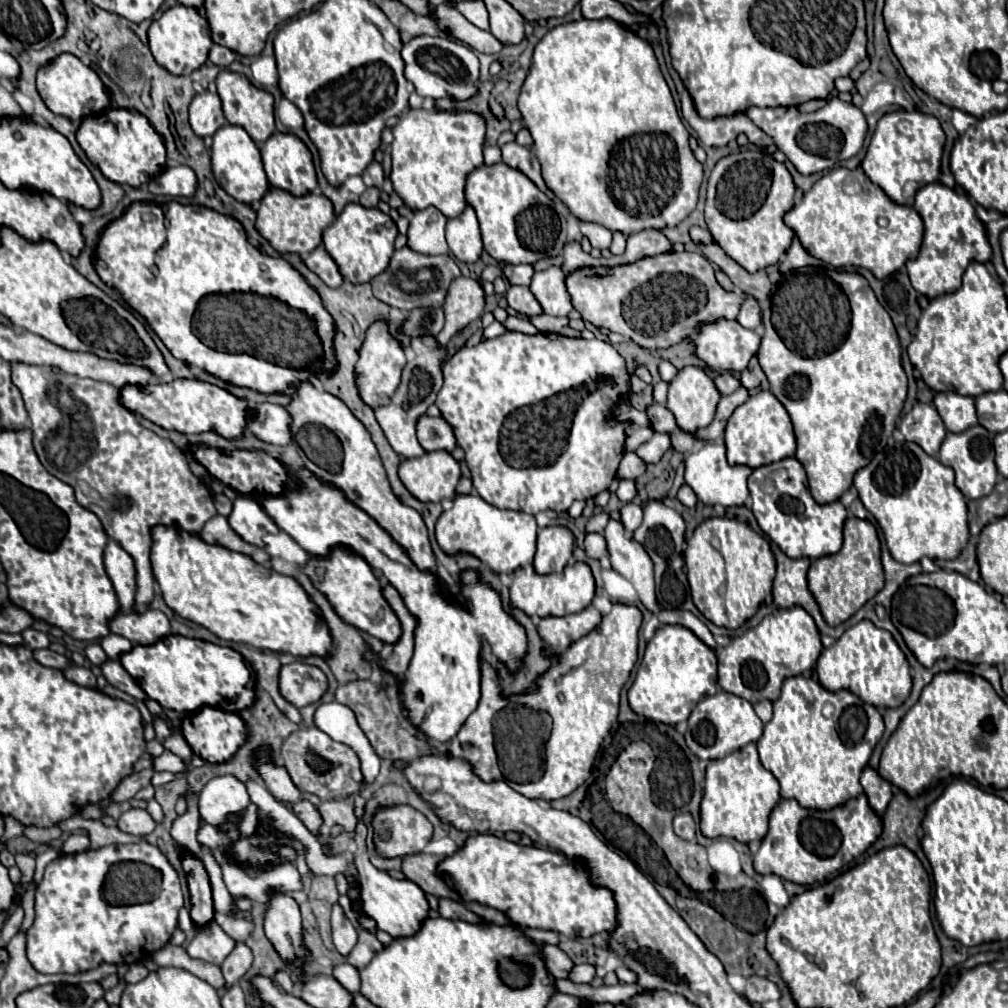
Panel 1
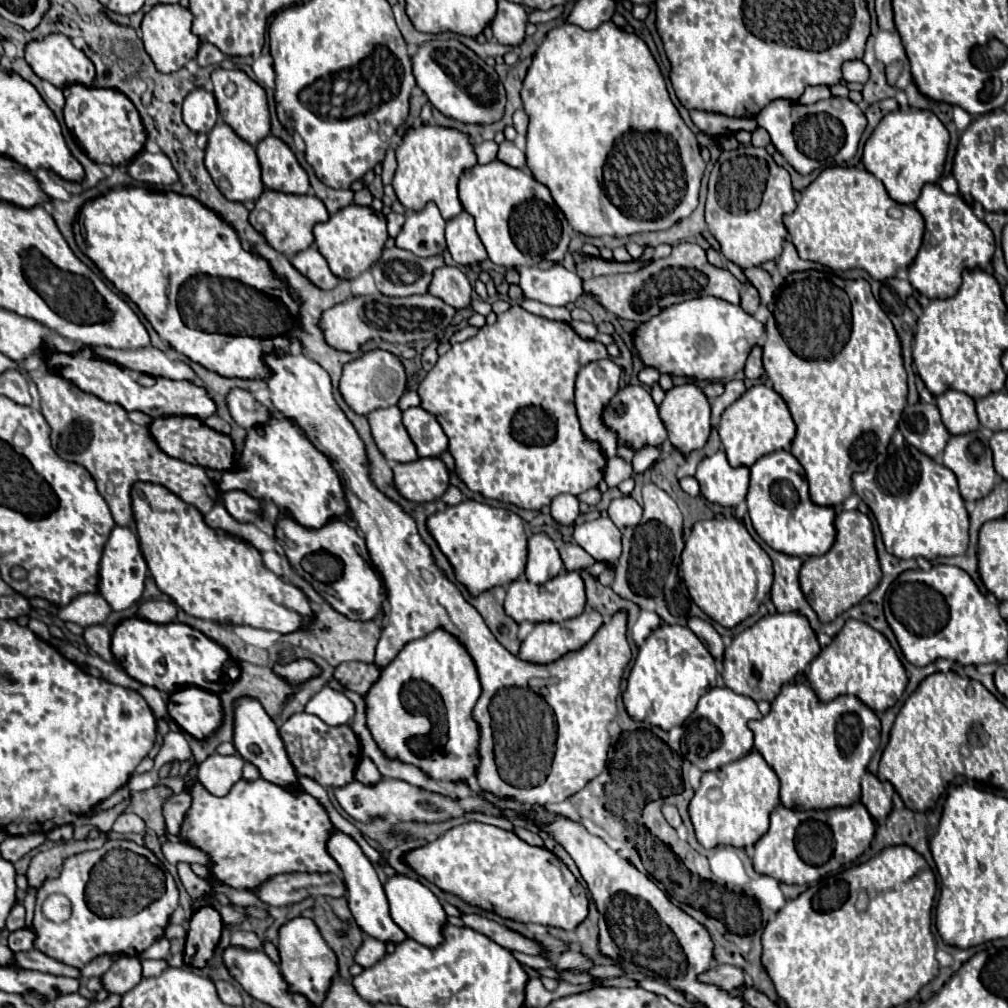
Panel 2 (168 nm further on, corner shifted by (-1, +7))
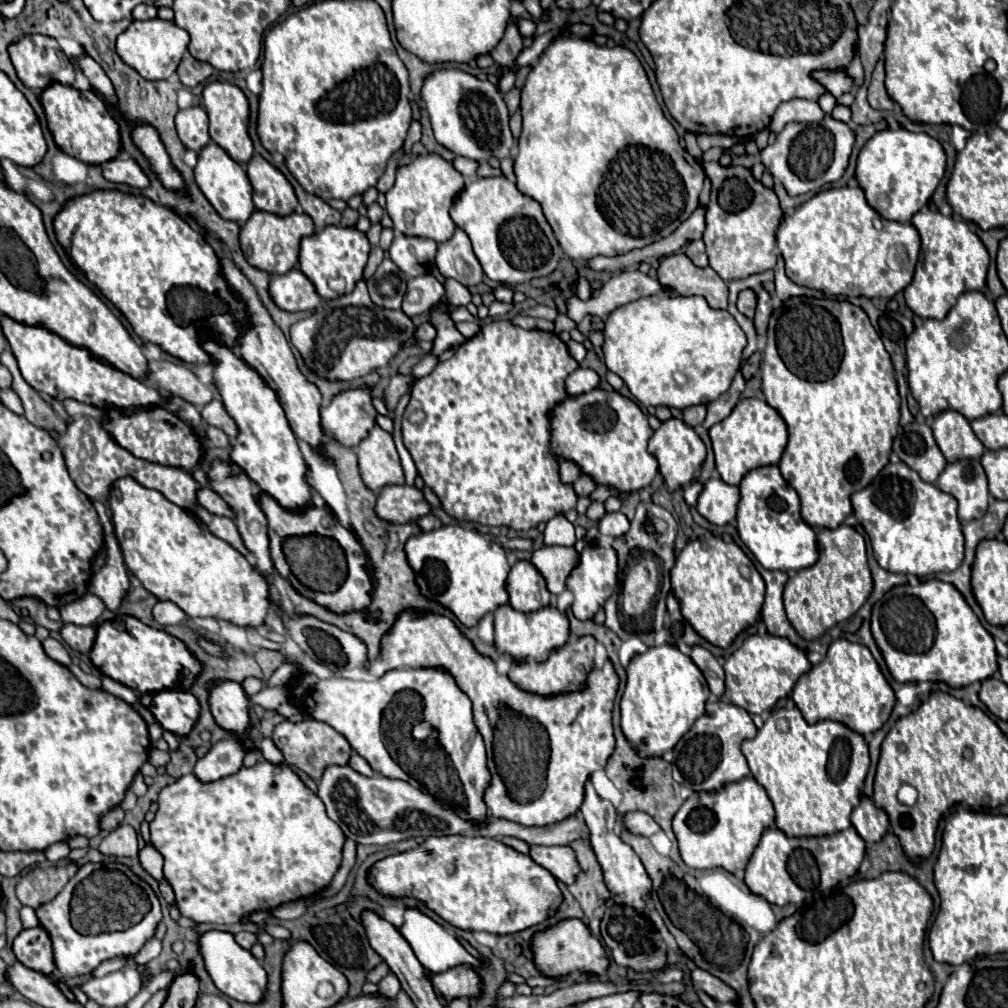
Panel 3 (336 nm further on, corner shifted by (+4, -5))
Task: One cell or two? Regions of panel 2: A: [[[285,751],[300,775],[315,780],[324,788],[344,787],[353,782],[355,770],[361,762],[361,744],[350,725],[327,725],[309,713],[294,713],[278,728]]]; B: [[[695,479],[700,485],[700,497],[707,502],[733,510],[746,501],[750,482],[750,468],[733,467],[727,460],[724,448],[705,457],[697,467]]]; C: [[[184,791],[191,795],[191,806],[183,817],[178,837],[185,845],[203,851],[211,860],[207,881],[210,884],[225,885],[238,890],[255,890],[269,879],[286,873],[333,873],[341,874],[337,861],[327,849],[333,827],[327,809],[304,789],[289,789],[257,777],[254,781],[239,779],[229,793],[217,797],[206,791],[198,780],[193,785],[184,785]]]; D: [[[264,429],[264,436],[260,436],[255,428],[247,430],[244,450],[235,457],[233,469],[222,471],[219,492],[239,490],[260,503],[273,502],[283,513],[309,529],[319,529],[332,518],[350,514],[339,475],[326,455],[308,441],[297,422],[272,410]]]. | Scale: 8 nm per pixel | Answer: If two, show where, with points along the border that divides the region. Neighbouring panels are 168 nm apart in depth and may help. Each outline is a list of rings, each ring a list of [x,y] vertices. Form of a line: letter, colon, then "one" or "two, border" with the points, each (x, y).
A: one
B: one
C: one
D: one

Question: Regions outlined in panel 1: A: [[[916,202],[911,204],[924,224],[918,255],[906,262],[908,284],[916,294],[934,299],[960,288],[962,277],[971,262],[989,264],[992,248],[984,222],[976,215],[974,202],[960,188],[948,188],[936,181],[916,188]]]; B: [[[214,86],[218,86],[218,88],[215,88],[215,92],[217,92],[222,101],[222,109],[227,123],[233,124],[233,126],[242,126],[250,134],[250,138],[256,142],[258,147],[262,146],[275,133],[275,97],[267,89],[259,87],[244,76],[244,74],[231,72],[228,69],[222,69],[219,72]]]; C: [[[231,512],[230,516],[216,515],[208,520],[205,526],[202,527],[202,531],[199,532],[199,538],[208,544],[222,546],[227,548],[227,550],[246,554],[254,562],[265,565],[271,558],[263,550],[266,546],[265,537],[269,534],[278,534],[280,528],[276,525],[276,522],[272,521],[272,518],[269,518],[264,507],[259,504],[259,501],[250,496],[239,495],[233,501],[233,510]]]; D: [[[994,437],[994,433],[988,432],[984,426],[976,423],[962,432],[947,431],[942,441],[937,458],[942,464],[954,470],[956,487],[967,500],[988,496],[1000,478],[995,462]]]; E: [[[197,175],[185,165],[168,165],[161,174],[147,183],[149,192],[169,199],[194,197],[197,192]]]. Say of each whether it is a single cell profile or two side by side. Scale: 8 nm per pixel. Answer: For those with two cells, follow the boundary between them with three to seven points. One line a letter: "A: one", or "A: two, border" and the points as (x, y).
A: one
B: one
C: two, border (227, 517), (228, 524), (245, 541), (262, 549)
D: one
E: one

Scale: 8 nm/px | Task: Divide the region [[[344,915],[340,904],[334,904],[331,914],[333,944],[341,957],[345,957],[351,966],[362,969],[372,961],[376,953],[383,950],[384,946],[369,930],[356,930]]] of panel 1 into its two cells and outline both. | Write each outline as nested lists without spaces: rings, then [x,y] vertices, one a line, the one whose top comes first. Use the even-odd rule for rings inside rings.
[[[334,904],[331,914],[333,944],[341,957],[346,958],[357,944],[357,930],[344,915],[340,904]]]
[[[361,928],[357,930],[357,944],[352,949],[352,952],[346,957],[346,961],[357,969],[362,969],[367,966],[372,957],[376,953],[380,953],[384,946],[375,934]]]

